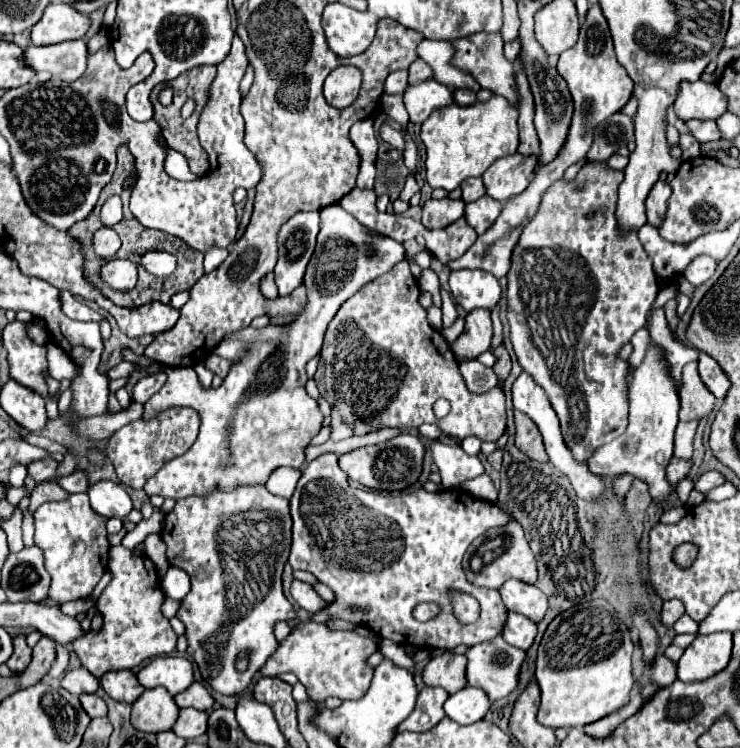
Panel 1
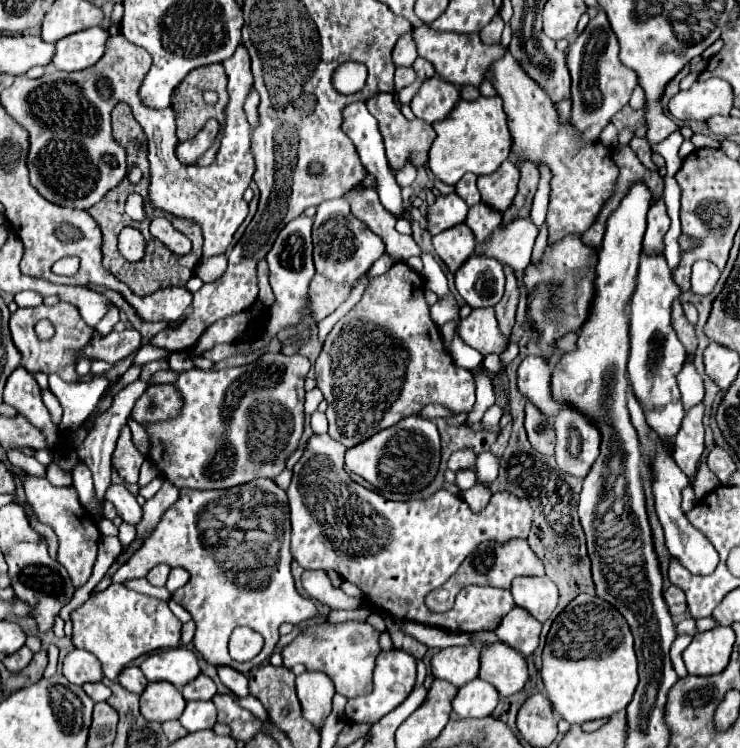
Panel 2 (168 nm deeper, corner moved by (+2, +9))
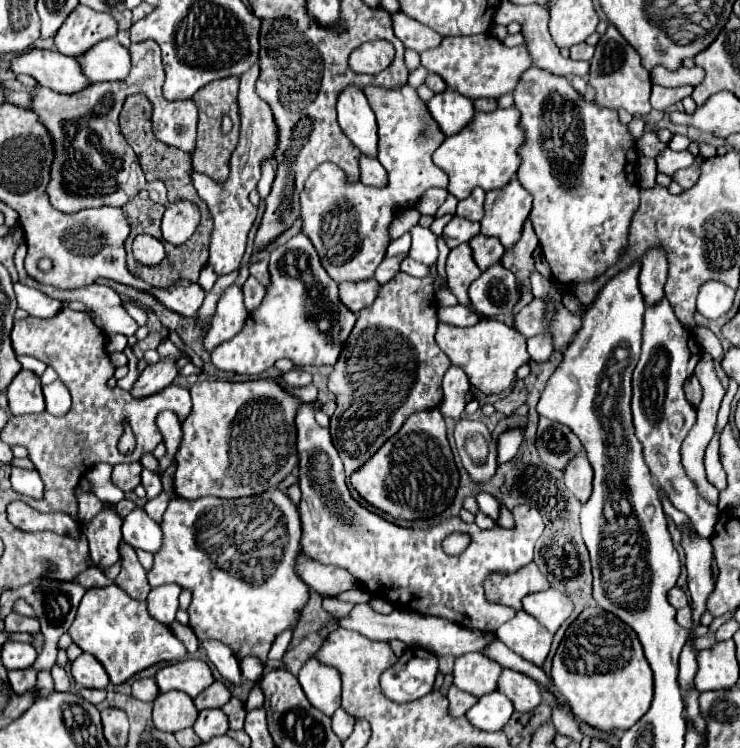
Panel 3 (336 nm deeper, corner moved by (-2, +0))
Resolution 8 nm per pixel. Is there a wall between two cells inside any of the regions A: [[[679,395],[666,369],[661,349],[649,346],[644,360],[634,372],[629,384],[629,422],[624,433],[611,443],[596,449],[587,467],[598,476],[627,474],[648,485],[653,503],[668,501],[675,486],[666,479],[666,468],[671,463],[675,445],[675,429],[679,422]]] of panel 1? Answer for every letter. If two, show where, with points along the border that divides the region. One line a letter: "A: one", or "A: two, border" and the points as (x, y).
A: one

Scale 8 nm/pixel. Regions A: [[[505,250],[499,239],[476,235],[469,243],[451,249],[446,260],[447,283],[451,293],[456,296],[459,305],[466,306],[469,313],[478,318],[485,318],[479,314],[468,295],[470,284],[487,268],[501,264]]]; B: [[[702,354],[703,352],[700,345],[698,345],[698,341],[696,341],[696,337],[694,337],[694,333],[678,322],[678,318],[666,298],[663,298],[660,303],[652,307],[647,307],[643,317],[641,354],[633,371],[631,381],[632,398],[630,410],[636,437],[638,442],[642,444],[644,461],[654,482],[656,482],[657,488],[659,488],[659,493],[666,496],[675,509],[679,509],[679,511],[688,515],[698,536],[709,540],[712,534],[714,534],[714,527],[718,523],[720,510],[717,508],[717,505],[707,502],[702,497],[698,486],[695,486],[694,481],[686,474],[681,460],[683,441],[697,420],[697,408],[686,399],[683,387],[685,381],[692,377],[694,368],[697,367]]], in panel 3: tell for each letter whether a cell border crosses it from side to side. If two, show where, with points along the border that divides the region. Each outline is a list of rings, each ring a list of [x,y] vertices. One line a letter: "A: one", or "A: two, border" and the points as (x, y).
A: two, border (469, 243), (471, 257), (482, 271)
B: one

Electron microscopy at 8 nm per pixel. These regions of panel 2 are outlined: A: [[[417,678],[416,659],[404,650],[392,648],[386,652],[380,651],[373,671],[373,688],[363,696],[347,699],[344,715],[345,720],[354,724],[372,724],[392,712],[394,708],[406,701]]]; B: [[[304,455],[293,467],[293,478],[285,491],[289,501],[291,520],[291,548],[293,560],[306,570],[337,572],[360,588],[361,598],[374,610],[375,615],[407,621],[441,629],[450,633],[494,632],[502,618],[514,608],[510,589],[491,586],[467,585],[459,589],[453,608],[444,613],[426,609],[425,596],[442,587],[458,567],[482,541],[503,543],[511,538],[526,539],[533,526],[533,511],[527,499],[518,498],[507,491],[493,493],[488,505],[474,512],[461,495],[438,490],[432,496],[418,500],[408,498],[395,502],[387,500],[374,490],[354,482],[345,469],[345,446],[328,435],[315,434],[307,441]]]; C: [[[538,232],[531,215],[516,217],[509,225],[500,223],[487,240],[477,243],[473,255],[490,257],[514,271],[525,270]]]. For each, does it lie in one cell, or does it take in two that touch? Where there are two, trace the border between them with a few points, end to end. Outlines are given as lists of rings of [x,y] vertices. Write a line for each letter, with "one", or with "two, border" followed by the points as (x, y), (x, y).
A: one
B: one
C: one

